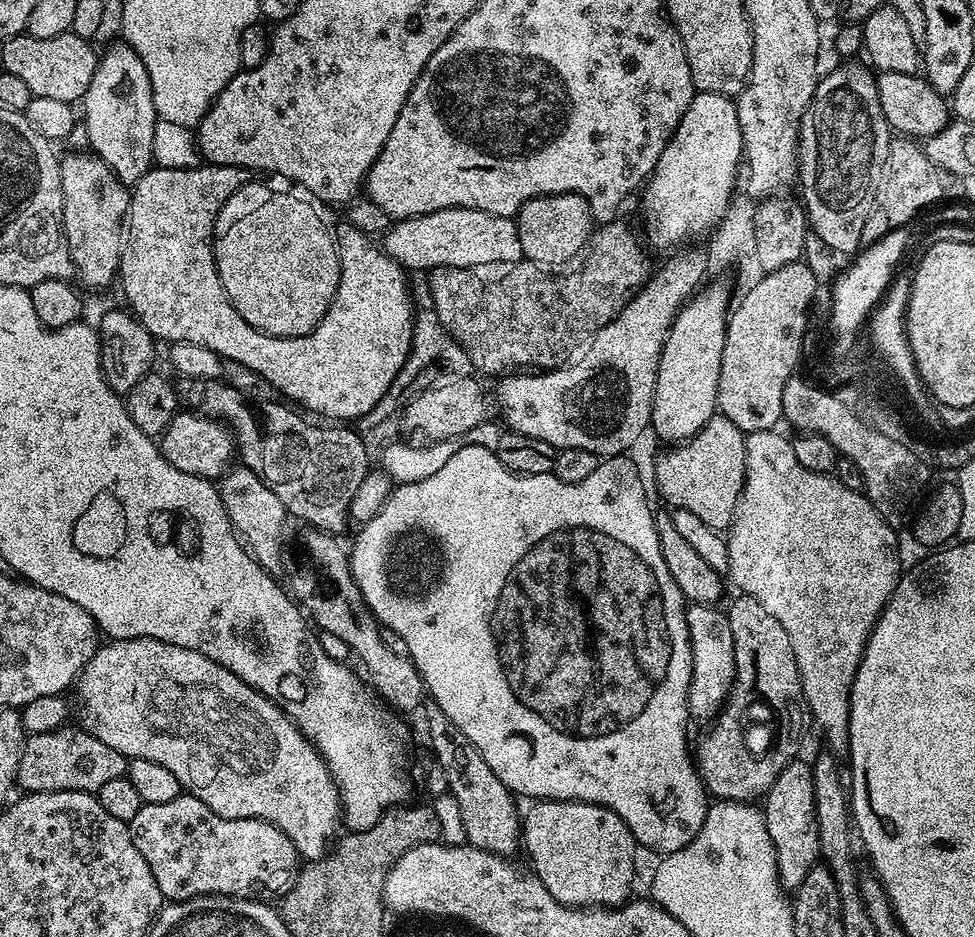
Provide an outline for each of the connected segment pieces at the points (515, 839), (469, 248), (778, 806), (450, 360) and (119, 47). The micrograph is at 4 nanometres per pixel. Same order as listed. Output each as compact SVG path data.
M427 699L422 706L423 712L430 744L437 758L435 761L446 776L447 791L458 802L458 810L462 810L462 826L466 830L467 843L473 848L484 848L495 856L511 857L511 852L515 848L519 849L522 844L522 812L516 809L517 797L500 781L498 774L494 774L474 744L450 722L435 700Z
M443 208L395 221L383 233L382 247L390 258L397 260L406 270L514 264L524 255L513 217L495 216L473 208Z
M789 759L773 775L768 791L763 797L764 804L762 803L766 830L770 830L770 842L774 842L780 883L788 890L795 890L802 878L806 878L806 874L810 874L810 870L820 860L812 765L808 762L803 764L796 759Z
M426 306L420 312L415 313L412 322L412 352L406 358L402 370L390 382L390 390L378 398L378 402L369 412L362 414L358 421L358 428L361 433L368 434L371 428L384 424L392 415L399 413L401 409L413 397L414 393L424 392L441 383L445 378L463 373L466 368L466 357L464 349L457 344L450 333L444 329L439 316L432 306Z
M116 42L108 53L99 57L94 82L82 101L82 128L88 131L91 151L126 185L134 185L153 167L152 147L157 122L150 74L142 66L142 58L128 43Z

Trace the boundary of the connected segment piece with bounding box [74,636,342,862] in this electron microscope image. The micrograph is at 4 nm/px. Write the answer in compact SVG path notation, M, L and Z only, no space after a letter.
M149 636L109 639L84 664L74 685L75 692L80 699L79 723L98 742L106 742L106 746L133 760L166 766L187 795L206 802L222 818L265 820L278 826L305 861L325 856L328 839L336 832L336 820L338 824L341 819L342 805L340 791L324 765L323 756L276 703L242 682L226 666L201 652Z

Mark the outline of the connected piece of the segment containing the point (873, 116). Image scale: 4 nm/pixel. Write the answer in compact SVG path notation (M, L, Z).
M840 62L833 72L825 71L821 75L810 106L800 123L798 185L804 191L802 203L808 213L811 231L833 254L855 253L861 247L862 226L866 226L866 218L870 218L870 210L878 194L878 182L882 182L882 166L886 166L890 143L890 129L882 114L876 76L871 67L863 68L856 63L860 62Z

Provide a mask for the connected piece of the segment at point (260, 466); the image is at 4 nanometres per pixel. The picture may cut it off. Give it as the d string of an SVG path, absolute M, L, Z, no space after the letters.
M182 376L174 387L177 397L188 403L185 405L200 406L196 404L204 400L203 415L228 425L239 459L244 459L243 467L254 470L278 494L278 502L282 502L289 517L297 516L305 520L305 525L329 534L340 534L350 524L348 507L354 490L362 486L362 478L370 471L365 437L359 431L351 432L348 426L311 424L299 416L295 407L279 399L258 402L234 390L223 379L203 381Z

